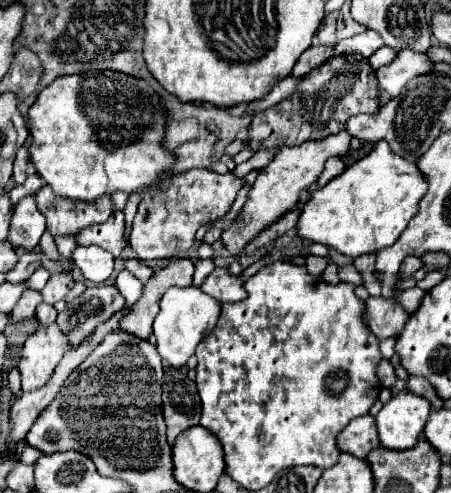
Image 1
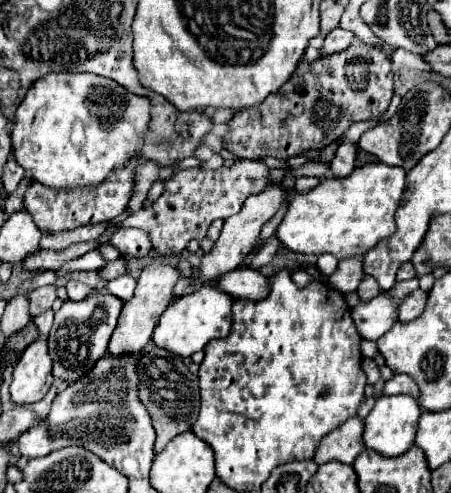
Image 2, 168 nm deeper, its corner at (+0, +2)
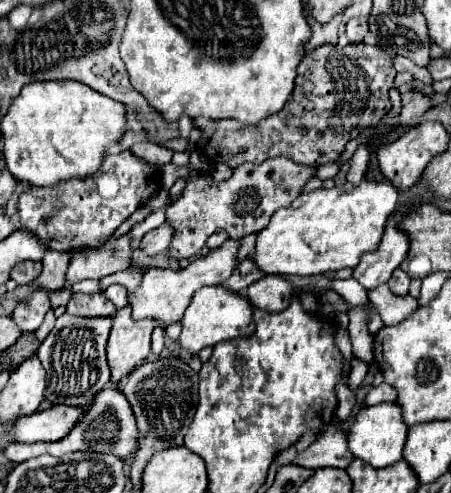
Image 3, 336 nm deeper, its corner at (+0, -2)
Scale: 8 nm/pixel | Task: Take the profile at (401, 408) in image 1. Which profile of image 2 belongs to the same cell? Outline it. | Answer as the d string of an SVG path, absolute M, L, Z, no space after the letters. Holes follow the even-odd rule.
M408 394L378 396L376 406L364 420L364 442L368 448L372 448L384 456L400 456L414 444L418 418L420 418L420 406L412 396L408 396Z

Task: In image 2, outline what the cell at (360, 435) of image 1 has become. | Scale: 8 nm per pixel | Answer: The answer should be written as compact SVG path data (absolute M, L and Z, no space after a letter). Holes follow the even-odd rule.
M358 416L348 418L342 426L332 430L324 436L324 442L320 442L316 450L316 464L326 464L330 460L340 460L344 464L352 464L354 458L366 448L364 446L364 422Z

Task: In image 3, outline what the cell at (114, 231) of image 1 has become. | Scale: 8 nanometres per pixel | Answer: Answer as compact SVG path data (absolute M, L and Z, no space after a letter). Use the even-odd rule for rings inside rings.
M164 222L160 228L148 232L142 242L140 242L140 250L144 250L146 254L154 256L154 254L160 254L160 252L166 252L170 248L170 240L174 236L174 228Z

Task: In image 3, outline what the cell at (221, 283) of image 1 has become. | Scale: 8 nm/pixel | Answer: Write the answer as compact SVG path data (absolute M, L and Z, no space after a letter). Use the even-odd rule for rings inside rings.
M262 278L248 290L248 300L252 306L266 312L280 312L290 306L294 298L294 288L284 278Z

